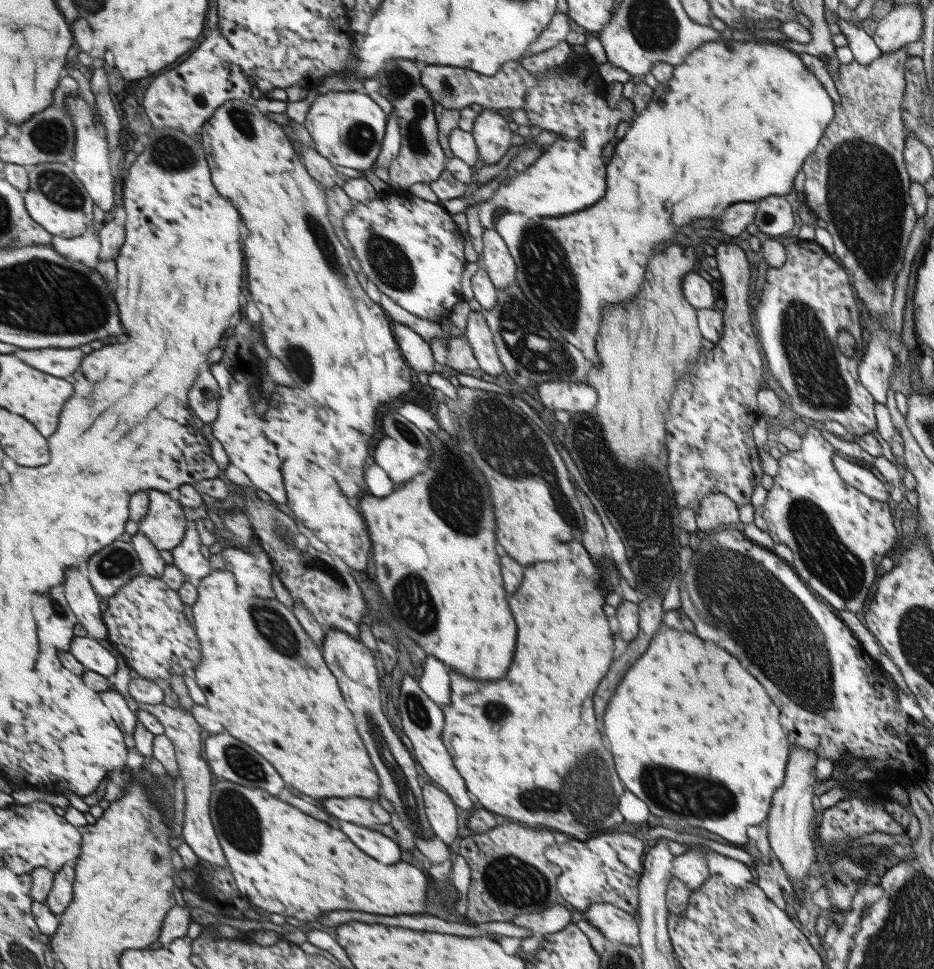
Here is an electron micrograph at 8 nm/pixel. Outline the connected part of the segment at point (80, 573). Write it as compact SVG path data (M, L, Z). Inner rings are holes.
M74 568L67 572L67 598L80 624L92 638L108 639L110 631L104 619L105 612L102 612L102 597L92 586L86 568Z

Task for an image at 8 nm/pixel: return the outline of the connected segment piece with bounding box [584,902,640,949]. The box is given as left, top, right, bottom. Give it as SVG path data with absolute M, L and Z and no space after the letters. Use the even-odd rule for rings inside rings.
M603 902L586 909L584 918L600 930L606 940L613 940L638 949L640 944L639 924L632 914Z

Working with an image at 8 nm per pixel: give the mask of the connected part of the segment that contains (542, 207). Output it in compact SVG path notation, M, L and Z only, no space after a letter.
M562 139L548 147L546 154L542 153L526 172L503 175L498 191L478 204L478 216L485 228L495 229L493 213L498 208L508 208L510 212L522 212L526 216L562 216L596 205L606 196L606 164L602 158L594 158L580 144Z

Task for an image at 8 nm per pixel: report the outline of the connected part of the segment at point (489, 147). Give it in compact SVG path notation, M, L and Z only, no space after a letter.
M485 109L478 115L471 134L479 148L481 164L497 164L510 148L512 130L508 120L492 109Z

